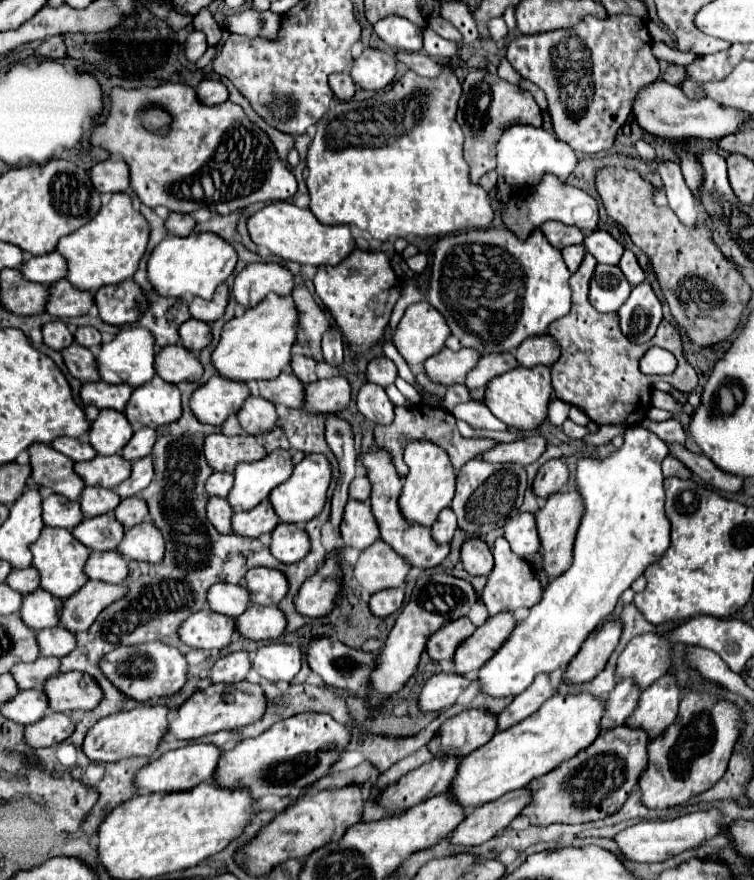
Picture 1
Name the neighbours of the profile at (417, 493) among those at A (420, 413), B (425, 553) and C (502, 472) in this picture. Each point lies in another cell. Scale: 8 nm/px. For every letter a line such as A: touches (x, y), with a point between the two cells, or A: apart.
A: touches (431, 443)
B: touches (401, 512)
C: touches (454, 489)

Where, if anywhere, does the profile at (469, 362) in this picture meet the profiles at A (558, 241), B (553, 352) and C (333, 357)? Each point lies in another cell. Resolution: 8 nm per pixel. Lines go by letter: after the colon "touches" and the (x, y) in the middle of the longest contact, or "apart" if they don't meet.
A: apart
B: apart
C: apart

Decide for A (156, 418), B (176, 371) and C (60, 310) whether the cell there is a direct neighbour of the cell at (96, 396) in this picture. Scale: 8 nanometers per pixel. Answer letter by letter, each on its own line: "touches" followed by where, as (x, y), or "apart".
A: touches (127, 400)
B: apart
C: apart

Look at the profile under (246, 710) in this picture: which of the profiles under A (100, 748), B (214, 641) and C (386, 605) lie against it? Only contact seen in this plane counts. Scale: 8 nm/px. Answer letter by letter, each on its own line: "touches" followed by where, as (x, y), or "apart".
A: touches (168, 723)
B: apart
C: apart

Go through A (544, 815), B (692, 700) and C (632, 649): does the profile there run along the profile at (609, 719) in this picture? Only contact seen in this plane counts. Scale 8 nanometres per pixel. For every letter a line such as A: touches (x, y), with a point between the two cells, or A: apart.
A: touches (611, 728)
B: apart
C: touches (631, 683)

